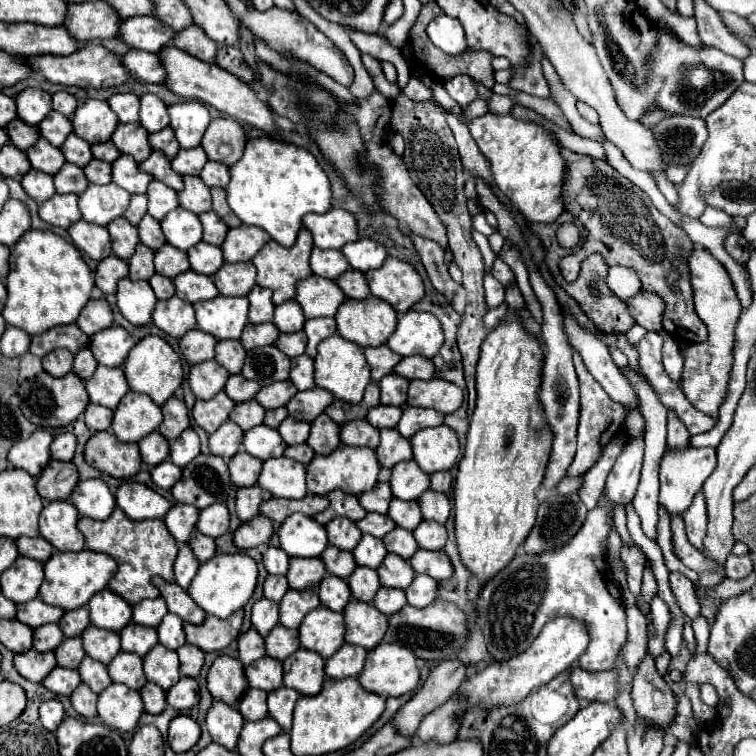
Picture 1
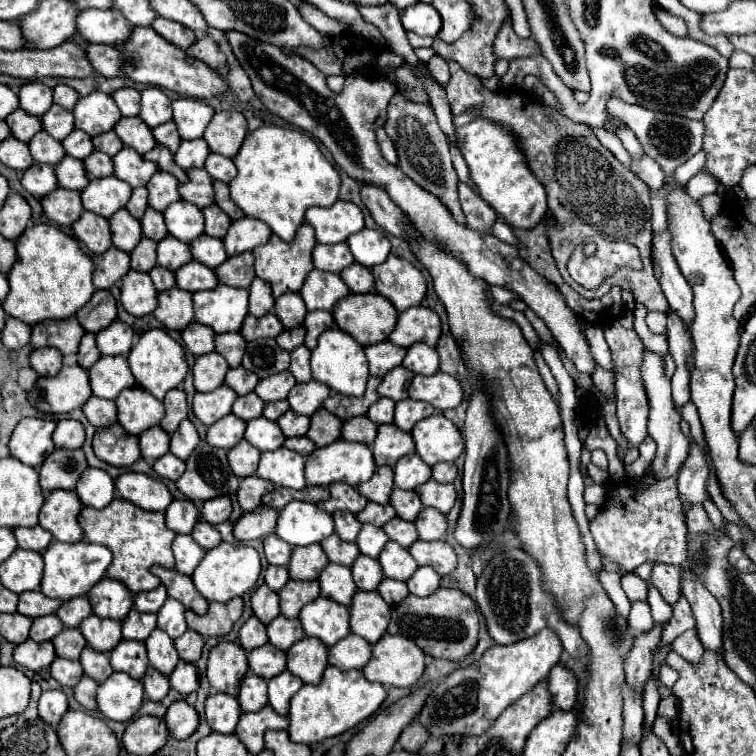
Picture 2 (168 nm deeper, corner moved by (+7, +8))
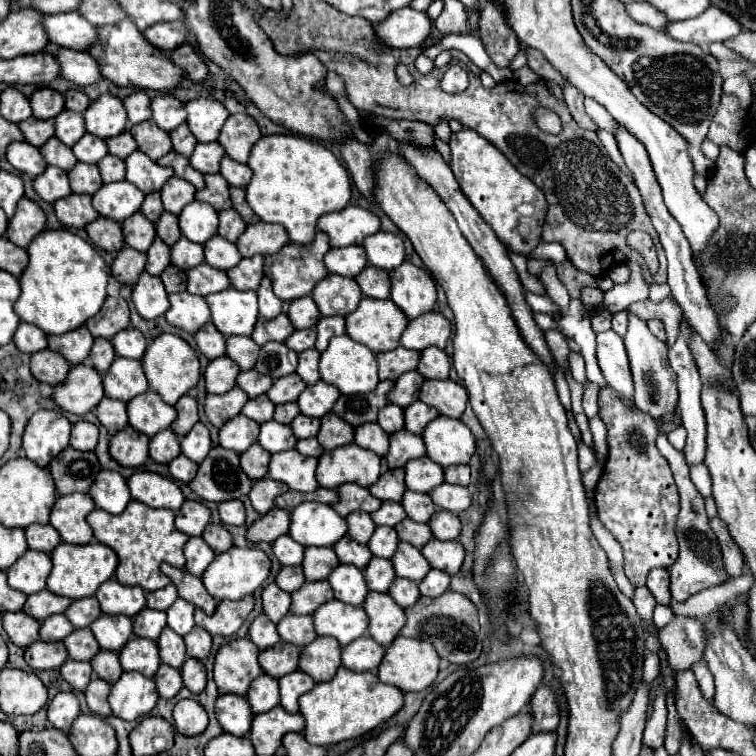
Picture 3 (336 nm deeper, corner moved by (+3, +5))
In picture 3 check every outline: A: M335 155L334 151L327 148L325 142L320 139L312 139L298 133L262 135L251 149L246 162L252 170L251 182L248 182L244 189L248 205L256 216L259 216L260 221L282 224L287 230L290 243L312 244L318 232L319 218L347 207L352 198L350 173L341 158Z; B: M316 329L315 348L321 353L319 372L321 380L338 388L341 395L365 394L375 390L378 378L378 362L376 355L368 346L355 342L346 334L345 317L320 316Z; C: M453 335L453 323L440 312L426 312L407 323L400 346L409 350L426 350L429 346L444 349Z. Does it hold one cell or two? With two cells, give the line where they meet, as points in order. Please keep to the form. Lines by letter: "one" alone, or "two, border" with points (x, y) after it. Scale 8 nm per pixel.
A: one
B: two, border (345, 333), (335, 335), (321, 353)
C: one

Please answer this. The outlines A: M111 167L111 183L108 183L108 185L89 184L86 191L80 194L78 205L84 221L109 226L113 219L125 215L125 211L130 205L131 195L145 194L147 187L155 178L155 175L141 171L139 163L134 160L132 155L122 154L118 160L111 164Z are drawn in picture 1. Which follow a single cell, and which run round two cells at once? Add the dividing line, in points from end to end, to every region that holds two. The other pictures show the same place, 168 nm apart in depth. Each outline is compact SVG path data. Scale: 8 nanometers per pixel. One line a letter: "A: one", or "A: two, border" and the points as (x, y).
A: two, border (112, 182), (125, 188), (131, 194)

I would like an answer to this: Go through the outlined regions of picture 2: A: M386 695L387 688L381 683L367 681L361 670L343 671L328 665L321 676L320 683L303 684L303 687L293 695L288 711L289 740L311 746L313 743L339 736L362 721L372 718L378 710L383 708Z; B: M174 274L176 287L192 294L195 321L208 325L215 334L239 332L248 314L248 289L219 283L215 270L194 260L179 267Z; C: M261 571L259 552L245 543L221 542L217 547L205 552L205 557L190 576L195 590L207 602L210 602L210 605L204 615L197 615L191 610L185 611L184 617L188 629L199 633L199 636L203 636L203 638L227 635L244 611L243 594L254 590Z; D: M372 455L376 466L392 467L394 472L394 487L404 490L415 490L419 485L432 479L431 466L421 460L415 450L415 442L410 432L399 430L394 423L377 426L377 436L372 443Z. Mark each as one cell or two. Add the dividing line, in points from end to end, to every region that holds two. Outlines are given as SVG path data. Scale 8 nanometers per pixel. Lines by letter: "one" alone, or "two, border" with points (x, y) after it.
A: one
B: two, border (218, 282), (213, 288), (197, 290), (191, 293)
C: two, border (241, 597), (233, 597), (227, 602), (210, 602)
D: two, border (416, 452), (403, 455), (392, 468)

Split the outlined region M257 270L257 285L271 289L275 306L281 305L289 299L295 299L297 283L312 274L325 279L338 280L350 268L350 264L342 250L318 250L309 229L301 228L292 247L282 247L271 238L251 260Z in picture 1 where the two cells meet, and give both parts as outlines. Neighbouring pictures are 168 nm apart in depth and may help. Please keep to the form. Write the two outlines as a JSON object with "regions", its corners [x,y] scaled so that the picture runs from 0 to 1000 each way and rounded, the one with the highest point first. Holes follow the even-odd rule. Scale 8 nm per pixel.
{"regions":[[[[398,302],[392,315],[392,321],[386,327],[373,327],[368,320],[358,315],[332,344],[340,357],[340,377],[358,382],[360,396],[364,405],[372,403],[382,396],[390,396],[393,386],[393,374],[406,366],[413,365],[410,340],[415,319],[409,303]]],[[[418,325],[413,328],[410,351],[415,364],[438,370],[447,370],[463,354],[452,331],[421,331]]]]}

